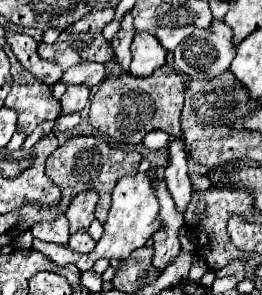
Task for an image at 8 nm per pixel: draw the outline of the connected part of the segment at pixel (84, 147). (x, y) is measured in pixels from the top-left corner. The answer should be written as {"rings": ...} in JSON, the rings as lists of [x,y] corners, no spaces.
{"rings":[[[72,137],[72,139],[68,139],[46,161],[48,179],[52,183],[56,183],[62,191],[62,197],[60,197],[60,203],[56,205],[56,209],[66,211],[72,195],[86,191],[86,189],[96,189],[99,194],[98,217],[96,219],[100,223],[104,223],[112,205],[112,189],[116,187],[116,181],[124,175],[136,175],[140,161],[142,161],[140,153],[110,147],[110,143],[106,143],[98,137]]]}

